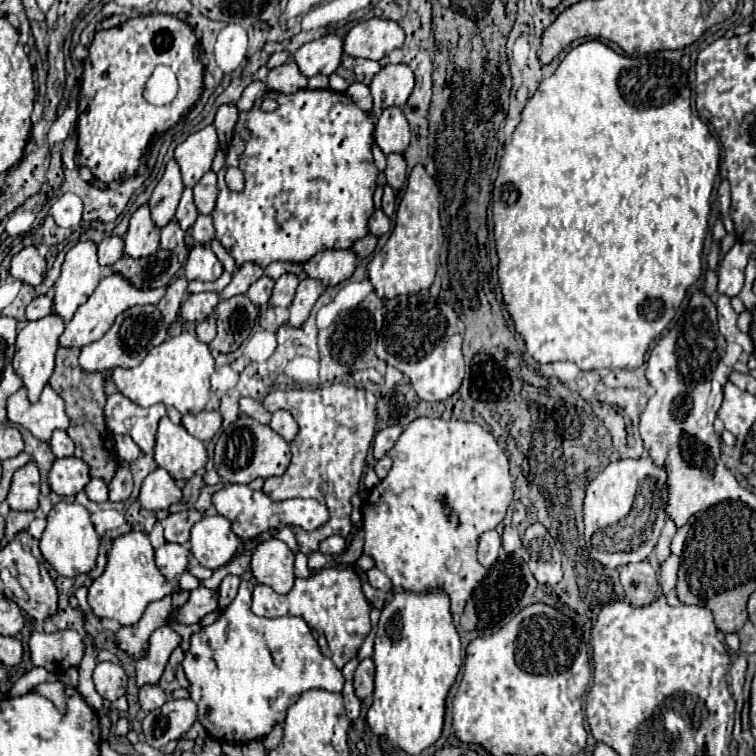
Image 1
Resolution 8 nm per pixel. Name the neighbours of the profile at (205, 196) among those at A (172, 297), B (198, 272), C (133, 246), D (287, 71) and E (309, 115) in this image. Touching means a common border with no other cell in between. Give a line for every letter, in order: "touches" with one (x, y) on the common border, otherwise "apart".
A: apart
B: apart
C: apart
D: apart
E: touches (217, 194)

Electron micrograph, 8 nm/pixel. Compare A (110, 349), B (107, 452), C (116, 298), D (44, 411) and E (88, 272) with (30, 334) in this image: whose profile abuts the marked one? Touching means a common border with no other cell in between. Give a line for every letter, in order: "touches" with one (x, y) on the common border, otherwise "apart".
A: apart
B: touches (54, 365)
C: touches (61, 334)
D: touches (38, 397)
E: touches (58, 315)

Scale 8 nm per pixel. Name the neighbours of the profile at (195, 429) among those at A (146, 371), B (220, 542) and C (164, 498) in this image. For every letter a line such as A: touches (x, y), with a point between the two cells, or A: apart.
A: touches (193, 412)
B: apart
C: apart

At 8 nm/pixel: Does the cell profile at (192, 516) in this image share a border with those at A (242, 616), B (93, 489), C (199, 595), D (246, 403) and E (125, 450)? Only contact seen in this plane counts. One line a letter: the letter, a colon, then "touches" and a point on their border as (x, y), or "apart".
A: apart
B: apart
C: apart
D: apart
E: apart

